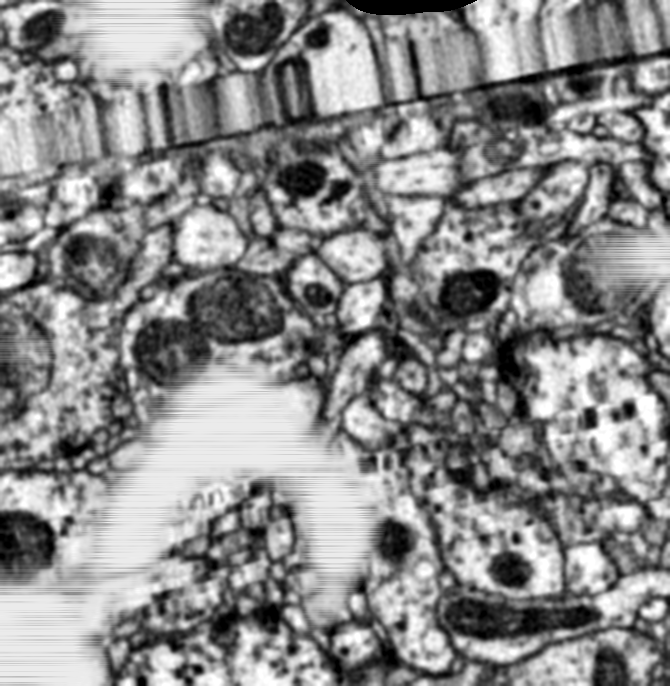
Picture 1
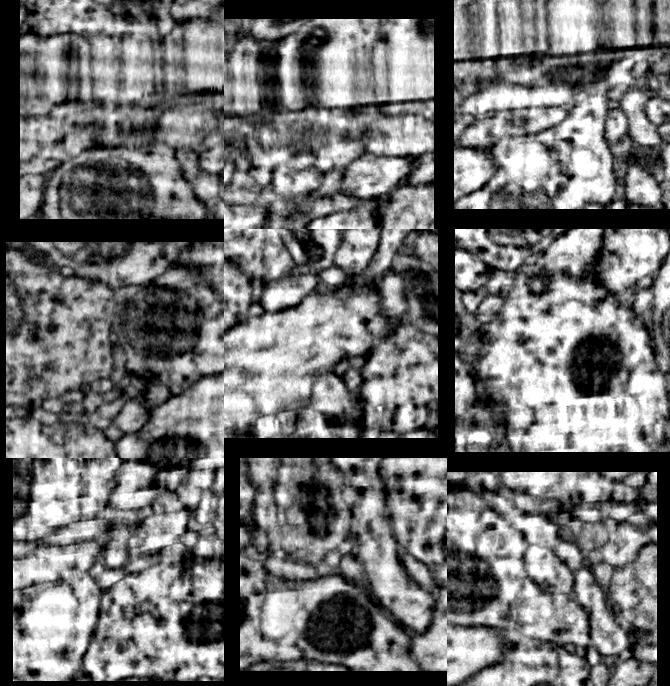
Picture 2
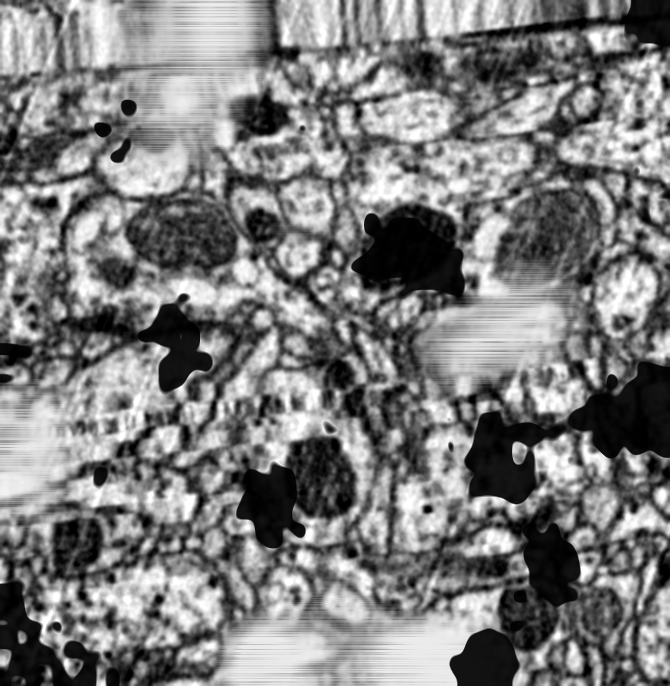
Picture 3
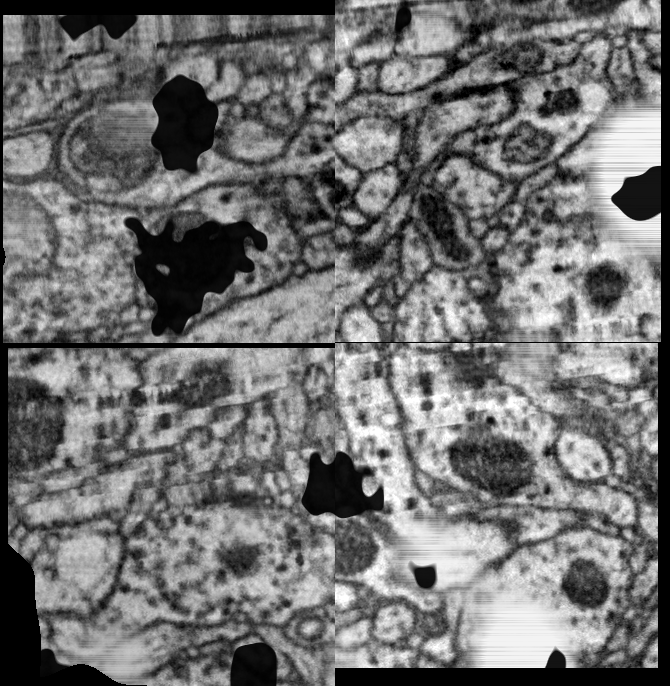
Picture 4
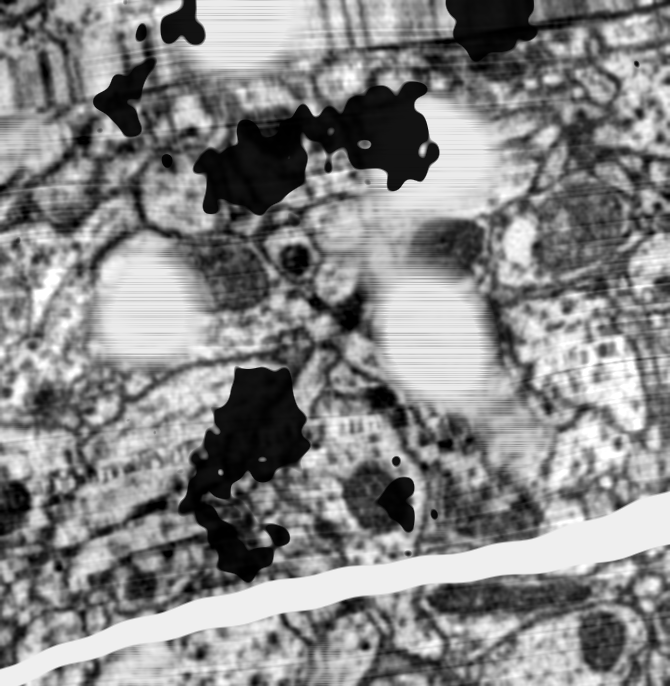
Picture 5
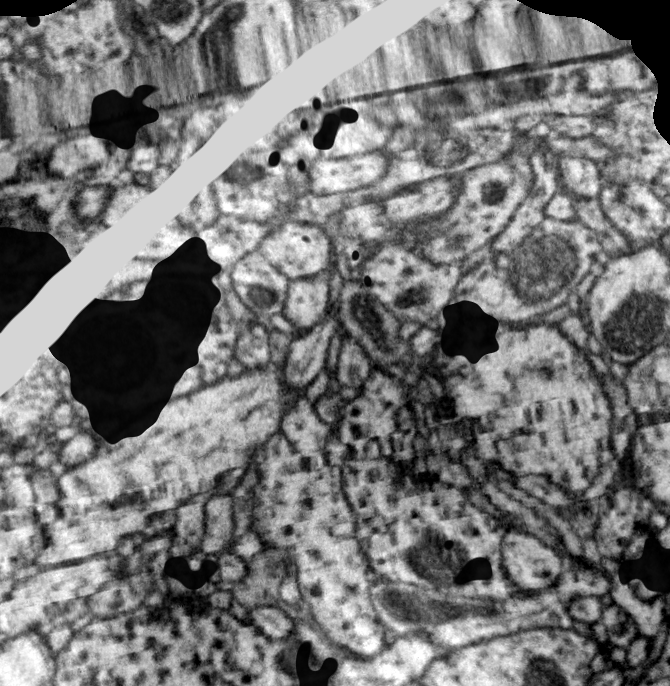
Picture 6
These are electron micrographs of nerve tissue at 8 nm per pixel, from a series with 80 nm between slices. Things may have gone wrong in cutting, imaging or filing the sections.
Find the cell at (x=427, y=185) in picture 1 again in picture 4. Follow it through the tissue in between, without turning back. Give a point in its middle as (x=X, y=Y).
(x=397, y=75)

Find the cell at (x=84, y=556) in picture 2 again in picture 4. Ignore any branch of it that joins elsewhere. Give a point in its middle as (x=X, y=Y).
(x=97, y=500)

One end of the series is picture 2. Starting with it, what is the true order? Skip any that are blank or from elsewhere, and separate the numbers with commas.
2, 4, 6, 1, 5, 3

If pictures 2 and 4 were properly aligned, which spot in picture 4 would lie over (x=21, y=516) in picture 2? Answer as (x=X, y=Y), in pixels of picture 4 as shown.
(x=50, y=458)

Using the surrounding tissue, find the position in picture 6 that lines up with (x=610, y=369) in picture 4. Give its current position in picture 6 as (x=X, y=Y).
(x=556, y=468)

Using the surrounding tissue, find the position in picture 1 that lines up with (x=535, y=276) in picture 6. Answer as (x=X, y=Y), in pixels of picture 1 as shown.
(x=596, y=278)

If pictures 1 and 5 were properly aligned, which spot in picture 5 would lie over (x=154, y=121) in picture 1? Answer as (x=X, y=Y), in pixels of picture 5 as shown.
(x=126, y=65)

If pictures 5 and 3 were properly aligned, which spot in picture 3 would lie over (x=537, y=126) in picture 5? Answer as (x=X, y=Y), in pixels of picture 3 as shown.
(x=521, y=129)

